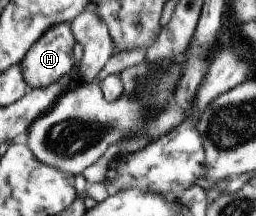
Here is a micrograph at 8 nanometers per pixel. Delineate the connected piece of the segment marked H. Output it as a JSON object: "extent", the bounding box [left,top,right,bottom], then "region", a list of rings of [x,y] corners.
{"extent":[18,23,74,89],"region":[[[69,23],[49,27],[18,63],[26,89],[43,88],[68,78],[74,65],[74,42]]]}

